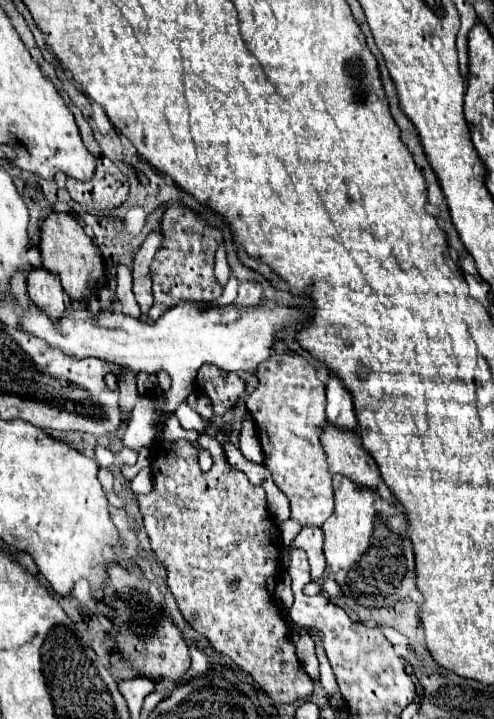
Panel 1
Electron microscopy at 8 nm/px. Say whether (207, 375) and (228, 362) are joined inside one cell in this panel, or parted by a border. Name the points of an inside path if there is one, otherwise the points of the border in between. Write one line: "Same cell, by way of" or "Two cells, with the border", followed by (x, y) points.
Two cells, with the border (196, 390), (195, 383), (198, 370), (206, 364), (216, 365), (227, 373), (236, 373), (242, 376)

